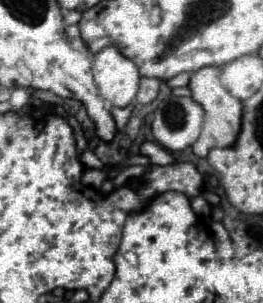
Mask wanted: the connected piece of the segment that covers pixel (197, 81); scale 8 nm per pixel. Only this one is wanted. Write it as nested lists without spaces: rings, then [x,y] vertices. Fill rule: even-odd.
[[[202,68],[198,70],[192,80],[190,80],[190,90],[192,98],[204,106],[206,116],[204,116],[204,126],[200,132],[200,138],[194,142],[192,150],[196,156],[206,158],[210,148],[226,148],[236,142],[236,136],[240,132],[240,120],[242,120],[242,102],[234,96],[230,96],[218,82],[218,70],[216,68]]]

